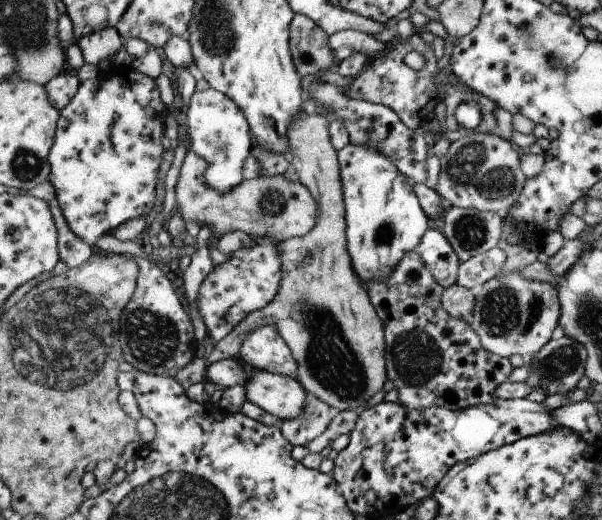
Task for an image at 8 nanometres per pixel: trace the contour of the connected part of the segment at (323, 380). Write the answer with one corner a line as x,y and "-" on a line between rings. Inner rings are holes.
303,110
298,113
290,129
289,154
292,156
293,170
297,172
299,181
313,192
314,199
321,204
318,225
308,235
290,238
279,242
278,251
282,253
282,287
280,293
264,307
248,313
246,319
240,321
234,331
220,342
210,343
209,351
204,358
207,365
224,359
236,357
246,337
260,326
274,325
280,337
286,341
294,357
298,359
298,380
308,392
320,397
322,402
336,410
344,409
359,412
365,403
384,387
389,378
387,347
385,339
385,320
378,315
365,283
354,271
353,256
350,255
347,236
345,191
342,185
341,163
339,151
334,147
330,135
331,118
313,111

